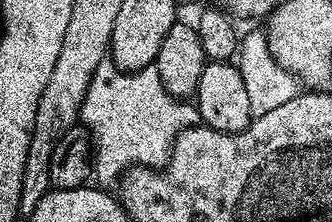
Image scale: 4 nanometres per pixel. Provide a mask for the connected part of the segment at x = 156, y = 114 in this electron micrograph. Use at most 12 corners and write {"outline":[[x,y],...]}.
{"outline":[[157,66],[96,69],[79,118],[102,185],[165,167],[200,121]]}

